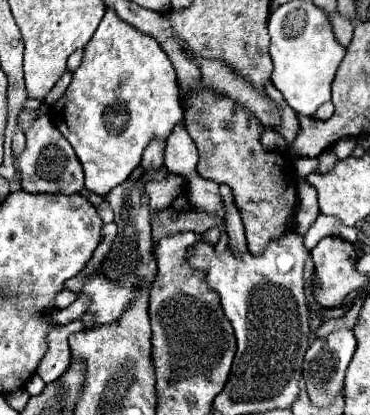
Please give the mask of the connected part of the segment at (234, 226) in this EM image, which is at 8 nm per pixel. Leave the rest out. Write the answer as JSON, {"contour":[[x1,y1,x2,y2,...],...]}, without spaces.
{"contour":[[220,184,220,198,222,198,224,212,226,212,226,232,228,232,228,238,230,238,230,246,244,252,246,250,246,236,244,236,242,218,238,214,232,190,226,184]]}

